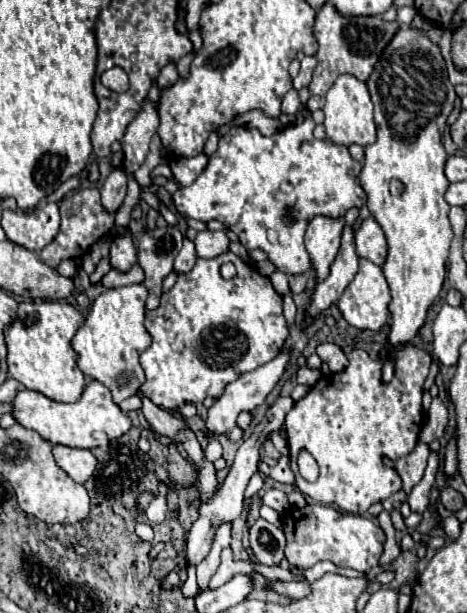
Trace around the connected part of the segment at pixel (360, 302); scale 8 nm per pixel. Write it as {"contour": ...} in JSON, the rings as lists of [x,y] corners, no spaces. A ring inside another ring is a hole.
{"contour":[[[360,258],[356,278],[346,286],[338,308],[344,320],[362,330],[380,330],[388,320],[390,288],[388,282],[374,262]]]}

